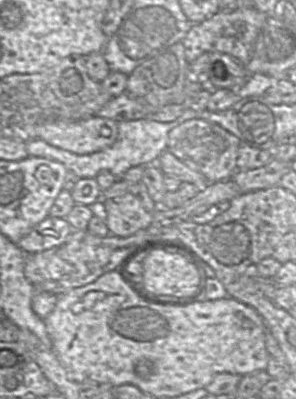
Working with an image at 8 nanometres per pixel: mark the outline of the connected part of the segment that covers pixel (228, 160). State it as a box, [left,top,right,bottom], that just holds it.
[167,119,241,183]

